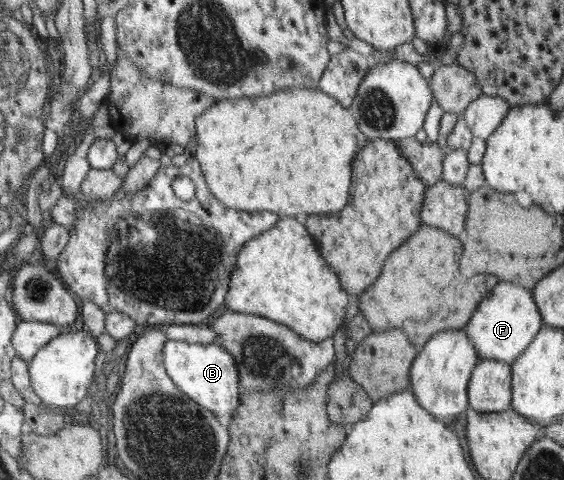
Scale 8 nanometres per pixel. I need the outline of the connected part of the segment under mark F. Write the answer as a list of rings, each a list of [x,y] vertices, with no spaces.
[[[499,282],[475,310],[466,334],[479,352],[479,360],[500,360],[514,364],[544,328],[544,319],[534,300],[534,292],[524,284]]]

